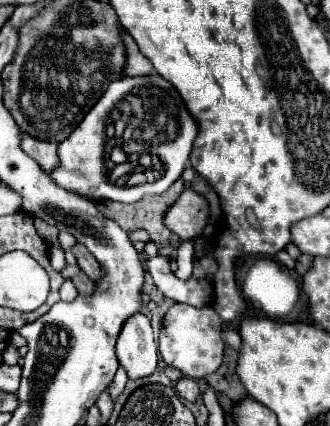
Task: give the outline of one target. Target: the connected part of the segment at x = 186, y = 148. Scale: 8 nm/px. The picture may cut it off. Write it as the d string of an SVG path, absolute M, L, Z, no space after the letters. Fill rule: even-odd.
M125 76L109 84L101 100L89 110L83 122L65 138L57 148L59 166L49 172L49 178L65 188L67 192L81 194L91 200L117 200L123 204L133 204L143 196L163 194L183 172L193 140L197 136L197 122L189 114L185 102L173 84L161 76ZM113 150L125 154L125 162L113 162Z

